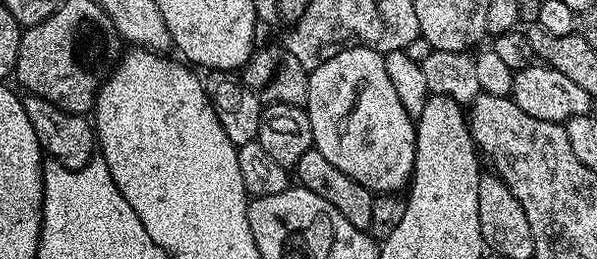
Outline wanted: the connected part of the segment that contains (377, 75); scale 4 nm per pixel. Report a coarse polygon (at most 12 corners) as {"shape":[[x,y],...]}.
{"shape":[[381,52],[308,77],[312,146],[373,193],[409,186],[416,124]]}

